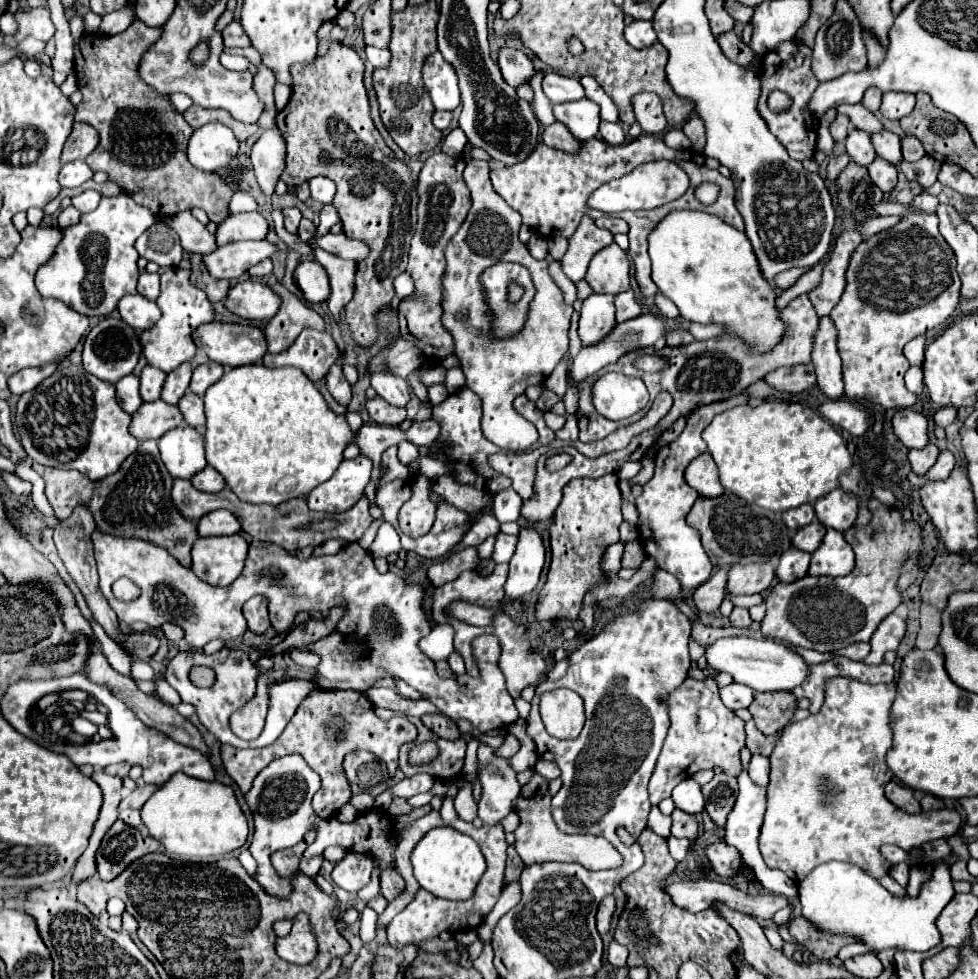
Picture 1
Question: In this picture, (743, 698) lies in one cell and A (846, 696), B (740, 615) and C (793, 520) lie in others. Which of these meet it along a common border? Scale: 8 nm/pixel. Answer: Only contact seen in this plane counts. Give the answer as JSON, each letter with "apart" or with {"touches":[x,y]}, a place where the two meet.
{"A":"apart","B":"apart","C":"apart"}

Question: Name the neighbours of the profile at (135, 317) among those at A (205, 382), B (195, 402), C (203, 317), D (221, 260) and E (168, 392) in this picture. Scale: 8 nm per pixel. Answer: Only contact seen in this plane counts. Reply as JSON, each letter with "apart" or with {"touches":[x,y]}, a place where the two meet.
{"A":"apart","B":"apart","C":{"touches":[156,321]},"D":"apart","E":"apart"}

